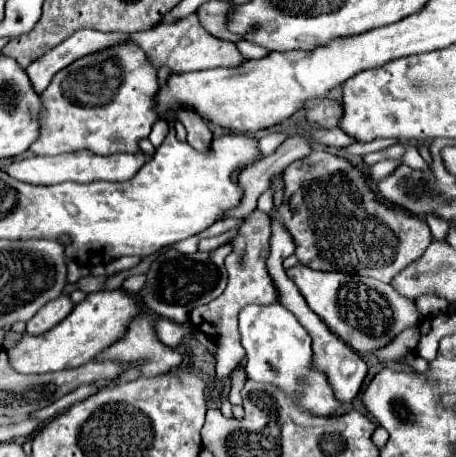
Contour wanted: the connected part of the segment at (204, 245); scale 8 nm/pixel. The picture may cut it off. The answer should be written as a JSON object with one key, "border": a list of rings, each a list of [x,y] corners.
{"border":[[[227,231],[227,233],[223,233],[223,235],[219,235],[219,237],[213,237],[213,239],[201,239],[201,241],[199,241],[199,251],[213,251],[215,247],[227,243],[233,235],[235,235],[235,231]]]}

